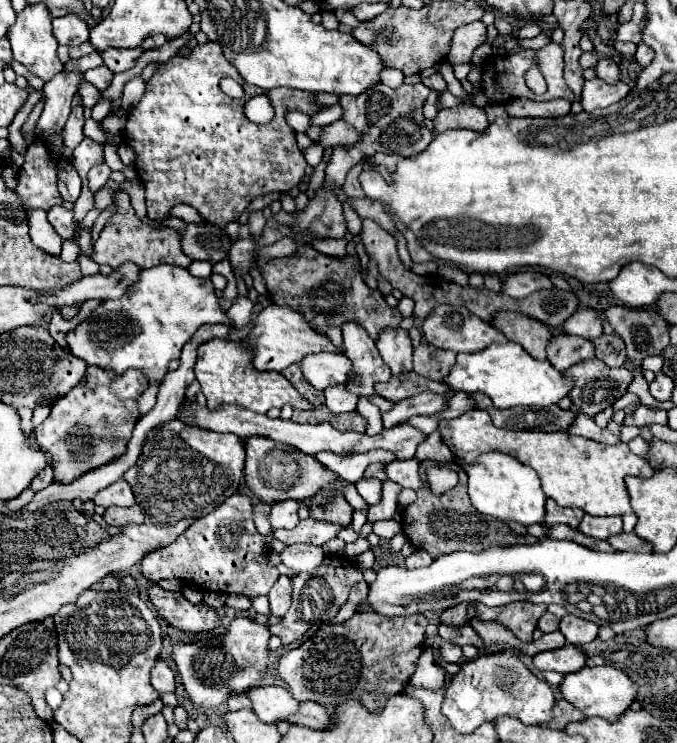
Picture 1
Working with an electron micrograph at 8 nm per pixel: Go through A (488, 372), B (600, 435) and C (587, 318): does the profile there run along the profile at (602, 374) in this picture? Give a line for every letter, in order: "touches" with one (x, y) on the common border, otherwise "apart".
A: touches (570, 380)
B: touches (584, 413)
C: apart

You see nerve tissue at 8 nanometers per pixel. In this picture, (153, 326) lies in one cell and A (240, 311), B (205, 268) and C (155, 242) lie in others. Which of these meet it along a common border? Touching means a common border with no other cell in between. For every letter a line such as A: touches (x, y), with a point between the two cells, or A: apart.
A: touches (230, 318)
B: touches (196, 277)
C: touches (165, 263)

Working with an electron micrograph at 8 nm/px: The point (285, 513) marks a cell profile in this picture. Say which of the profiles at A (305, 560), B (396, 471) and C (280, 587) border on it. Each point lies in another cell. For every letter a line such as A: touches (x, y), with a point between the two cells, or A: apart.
A: apart
B: apart
C: apart

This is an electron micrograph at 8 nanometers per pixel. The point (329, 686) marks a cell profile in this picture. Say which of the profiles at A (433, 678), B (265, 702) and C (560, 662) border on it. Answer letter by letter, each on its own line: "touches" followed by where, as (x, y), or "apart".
A: touches (415, 664)
B: touches (294, 696)
C: apart

